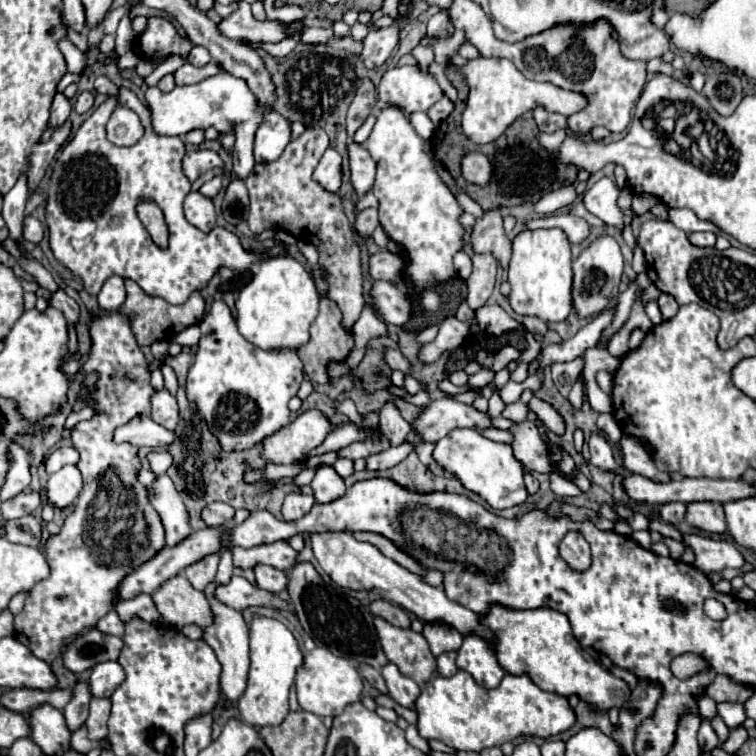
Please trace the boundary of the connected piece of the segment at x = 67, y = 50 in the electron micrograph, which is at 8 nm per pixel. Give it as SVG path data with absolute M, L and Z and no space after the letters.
M62 41L60 43L60 51L62 51L62 55L64 55L66 63L68 63L68 71L80 73L84 69L86 57L84 57L84 53L78 47L74 47L70 41Z

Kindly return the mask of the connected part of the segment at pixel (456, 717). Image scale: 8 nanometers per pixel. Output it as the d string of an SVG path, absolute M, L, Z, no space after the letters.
M458 671L452 677L434 675L416 699L418 733L424 739L438 739L460 751L482 751L502 745L520 735L550 737L574 725L574 711L566 697L536 687L526 675L506 673L496 689L480 687L470 673Z

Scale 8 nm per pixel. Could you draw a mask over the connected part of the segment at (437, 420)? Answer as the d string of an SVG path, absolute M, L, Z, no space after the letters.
M438 399L438 401L430 401L430 405L414 423L414 429L420 433L422 441L430 441L430 443L440 441L456 427L484 431L492 427L492 417L456 399Z

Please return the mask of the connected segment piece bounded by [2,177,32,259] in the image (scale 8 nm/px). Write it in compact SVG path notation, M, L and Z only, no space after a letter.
M20 177L18 183L12 187L10 193L4 195L4 207L2 207L2 217L8 225L10 231L10 239L16 241L18 249L22 251L22 257L32 259L32 255L22 247L22 221L24 221L24 205L26 205L26 197L28 197L28 185L26 185L26 177Z

